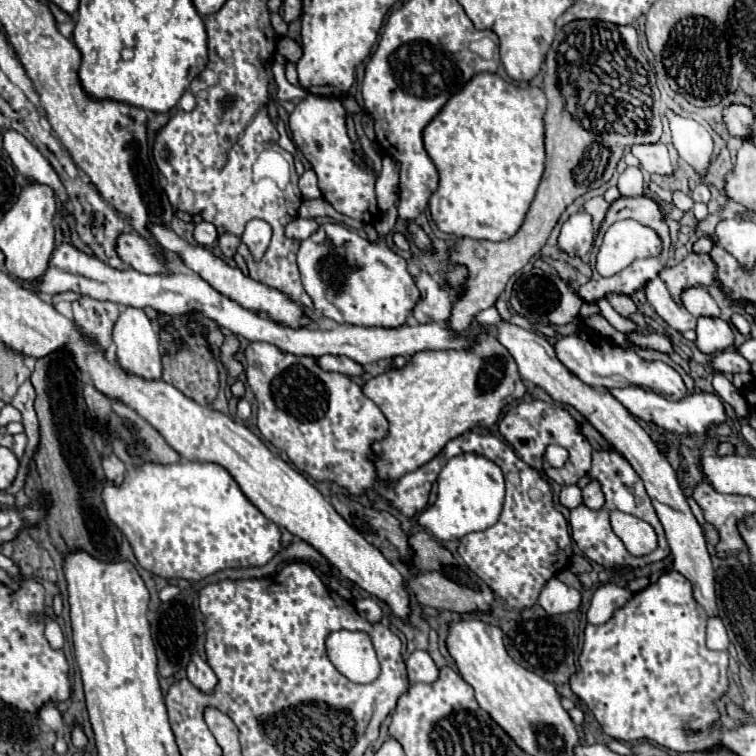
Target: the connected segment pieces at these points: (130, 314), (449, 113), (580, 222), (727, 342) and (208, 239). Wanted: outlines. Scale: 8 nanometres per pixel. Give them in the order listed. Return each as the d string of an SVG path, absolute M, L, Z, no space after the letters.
M125 308L115 322L113 330L113 342L117 344L117 358L125 372L133 376L141 376L145 380L161 380L163 364L161 364L161 352L159 352L159 336L147 318L145 310L141 308Z
M477 74L461 92L425 128L425 150L439 172L439 188L431 194L431 218L441 232L457 238L475 238L501 242L509 240L523 224L525 214L535 198L535 190L545 168L545 126L543 114L547 98L539 88L521 88L505 82L497 74Z
M579 210L569 216L569 220L561 226L559 238L557 238L557 248L565 252L567 256L585 256L595 240L595 232L591 226L591 214L585 210Z
M697 318L695 344L703 354L715 354L733 346L733 328L721 318Z
M199 222L195 224L195 232L193 238L201 244L201 246L211 246L217 240L217 230L211 222Z

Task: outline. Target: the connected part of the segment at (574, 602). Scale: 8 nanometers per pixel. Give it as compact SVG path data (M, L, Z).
M551 578L539 596L539 606L551 616L575 612L579 604L581 604L581 592L571 586L565 586L557 578Z

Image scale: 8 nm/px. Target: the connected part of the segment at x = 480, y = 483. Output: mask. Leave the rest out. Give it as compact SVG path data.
M459 454L451 458L447 466L441 470L437 484L437 500L433 506L427 506L421 512L419 524L427 532L431 532L439 542L459 540L469 532L487 530L499 520L499 514L503 510L505 484L501 468L497 468L497 464L493 464L491 460L479 454Z

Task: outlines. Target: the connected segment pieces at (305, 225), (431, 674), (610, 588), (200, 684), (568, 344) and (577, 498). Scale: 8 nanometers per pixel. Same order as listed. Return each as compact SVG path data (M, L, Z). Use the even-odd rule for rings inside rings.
M295 218L293 222L287 224L285 236L287 236L287 238L305 240L305 238L309 238L317 228L319 228L319 224L317 224L317 220L313 220L313 218Z
M415 650L413 654L409 654L405 664L411 682L435 682L439 676L439 668L431 660L431 656L423 650Z
M614 583L598 587L591 598L591 604L587 610L587 620L591 624L607 622L613 616L613 612L617 608L621 608L631 597L632 593L629 590Z
M193 652L191 662L187 664L187 678L203 692L211 692L217 684L217 676L213 674L213 670L209 668L209 664L197 654Z
M579 330L577 334L565 336L553 344L553 350L557 352L557 358L573 376L577 376L581 382L593 388L625 388L625 386L641 386L649 388L667 400L681 400L687 396L687 386L679 372L675 372L665 362L647 362L639 358L631 348L621 348L615 344L609 344L601 336Z
M563 486L563 490L561 490L561 494L559 494L559 500L561 500L561 504L565 506L565 508L577 508L581 502L583 502L583 498L581 498L581 488L579 486Z

